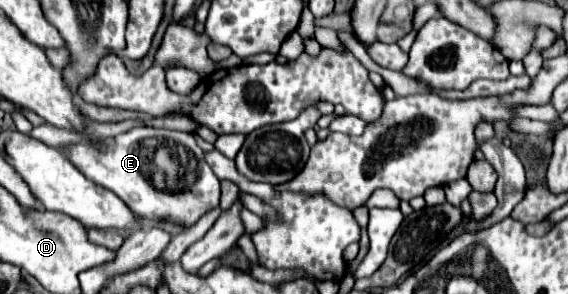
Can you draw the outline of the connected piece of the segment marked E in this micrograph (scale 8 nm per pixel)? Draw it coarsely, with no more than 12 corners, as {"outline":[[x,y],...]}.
{"outline":[[132,128],[66,156],[140,218],[220,204],[194,132]]}

